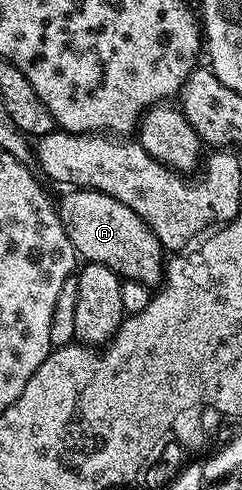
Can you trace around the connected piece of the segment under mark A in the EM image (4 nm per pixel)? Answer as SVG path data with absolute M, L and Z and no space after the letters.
M75 188L67 190L57 200L57 211L69 242L73 242L76 257L84 261L109 266L123 280L132 280L142 284L158 286L163 283L165 271L165 249L159 239L117 198L101 194L92 188Z

